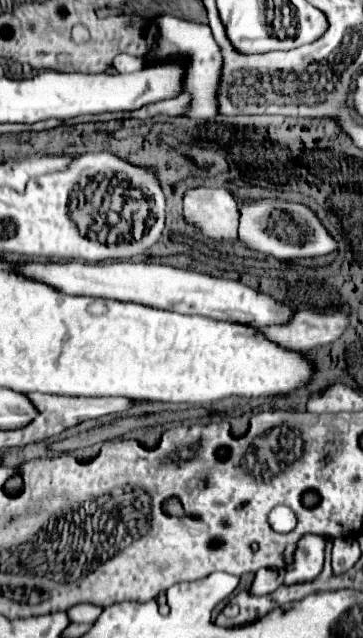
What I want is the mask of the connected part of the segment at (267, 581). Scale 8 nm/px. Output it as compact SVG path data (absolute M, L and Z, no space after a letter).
M261 568L257 574L255 574L255 580L249 588L249 594L257 594L257 596L263 596L263 594L269 594L273 592L277 586L283 584L283 570L281 570L281 578L275 570L269 570L269 568Z

